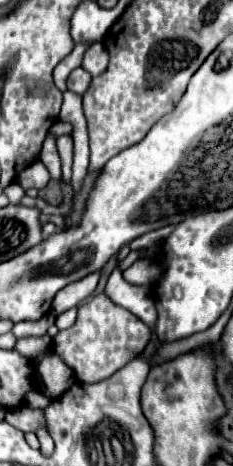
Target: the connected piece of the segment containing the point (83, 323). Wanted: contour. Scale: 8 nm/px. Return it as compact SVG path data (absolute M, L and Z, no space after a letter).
M106 292L78 306L76 322L70 330L60 330L52 338L52 350L74 370L78 382L100 382L112 376L118 368L134 360L150 342L150 328L126 308L112 304Z

